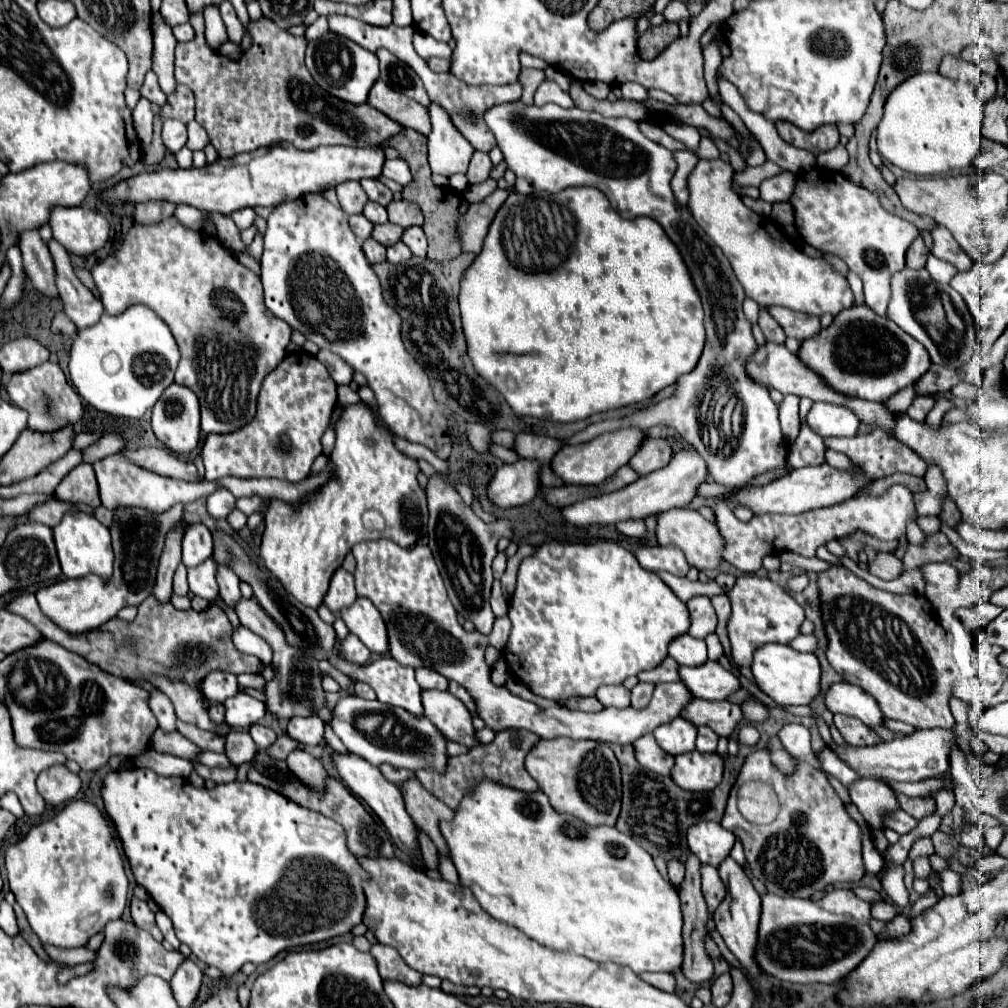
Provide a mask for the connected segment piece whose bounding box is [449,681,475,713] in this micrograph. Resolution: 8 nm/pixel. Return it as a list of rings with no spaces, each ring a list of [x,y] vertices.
[[[449,683],[449,691],[455,695],[455,697],[459,697],[465,705],[467,705],[467,709],[471,711],[471,713],[475,713],[475,701],[469,697],[469,691],[463,687],[463,685],[457,685],[457,683]]]

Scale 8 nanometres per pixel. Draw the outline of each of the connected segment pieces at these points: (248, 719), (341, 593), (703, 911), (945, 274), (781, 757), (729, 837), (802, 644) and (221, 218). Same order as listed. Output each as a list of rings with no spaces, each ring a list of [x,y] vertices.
[[[237,693],[229,701],[225,701],[225,707],[227,707],[225,721],[233,729],[249,727],[259,719],[263,719],[265,715],[265,703],[247,693]]]
[[[343,567],[337,569],[331,577],[331,585],[329,585],[329,591],[323,597],[323,603],[335,615],[339,615],[341,609],[353,605],[355,599],[357,599],[357,591],[355,591],[355,585],[353,585],[353,575],[349,571],[345,571]]]
[[[693,853],[687,857],[685,861],[687,873],[683,883],[679,885],[679,897],[681,897],[681,909],[683,909],[683,941],[685,941],[685,959],[683,959],[683,975],[691,981],[691,983],[707,983],[713,979],[713,961],[709,957],[709,953],[705,951],[705,935],[707,935],[707,921],[709,921],[709,911],[707,911],[707,903],[703,899],[701,893],[701,863],[697,861],[697,857],[693,857]]]
[[[929,259],[925,269],[929,271],[929,275],[935,279],[935,281],[943,281],[943,283],[949,283],[953,279],[953,275],[949,275],[949,265],[941,259]]]
[[[773,737],[773,739],[769,739],[769,743],[767,743],[767,747],[771,747],[771,757],[773,757],[773,761],[783,769],[783,771],[793,771],[791,767],[793,767],[793,761],[791,761],[791,755],[783,749],[783,745],[781,745],[781,741],[777,739],[777,737]]]
[[[699,821],[697,825],[689,827],[687,843],[701,863],[717,867],[729,855],[735,835],[729,833],[721,823]]]
[[[799,635],[789,645],[797,651],[815,651],[817,649],[817,637],[815,635]]]
[[[206,213],[213,219],[218,238],[229,248],[235,251],[245,252],[247,246],[240,238],[240,230],[237,228],[231,216],[220,213]]]

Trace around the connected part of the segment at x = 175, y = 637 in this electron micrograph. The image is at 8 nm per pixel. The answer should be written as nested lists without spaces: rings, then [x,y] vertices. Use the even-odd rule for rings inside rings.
[[[21,593],[13,601],[7,603],[7,611],[25,617],[29,623],[33,623],[39,633],[59,645],[63,645],[67,651],[75,651],[83,655],[89,663],[99,665],[103,671],[129,679],[129,681],[149,681],[151,677],[171,677],[185,681],[187,685],[195,687],[199,693],[199,683],[203,677],[207,677],[209,671],[231,671],[235,675],[239,673],[263,673],[265,663],[253,655],[243,655],[235,649],[231,635],[231,623],[225,615],[225,611],[211,603],[205,611],[177,611],[171,601],[161,603],[155,599],[155,595],[149,595],[141,605],[139,613],[133,621],[121,621],[117,617],[109,619],[105,625],[81,633],[71,635],[57,625],[53,625],[39,609],[37,599],[33,593]],[[215,647],[215,667],[207,667],[207,653]],[[231,649],[231,657],[229,651]]]

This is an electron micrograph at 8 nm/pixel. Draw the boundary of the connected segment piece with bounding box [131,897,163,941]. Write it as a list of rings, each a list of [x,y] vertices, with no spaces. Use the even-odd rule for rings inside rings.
[[[135,899],[131,901],[131,917],[133,917],[133,923],[139,925],[141,929],[147,929],[157,941],[163,941],[163,935],[159,931],[159,927],[155,925],[155,913],[149,909],[149,905],[141,899]]]

